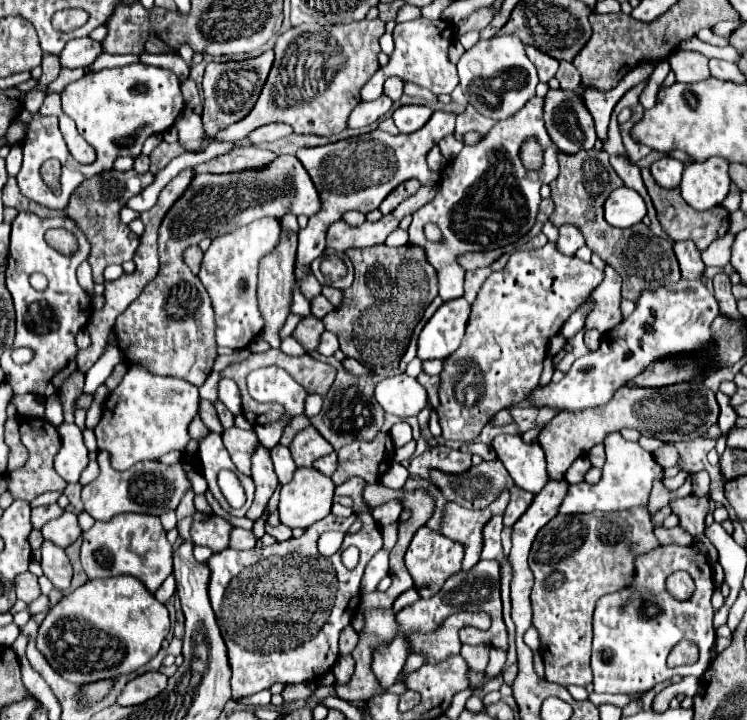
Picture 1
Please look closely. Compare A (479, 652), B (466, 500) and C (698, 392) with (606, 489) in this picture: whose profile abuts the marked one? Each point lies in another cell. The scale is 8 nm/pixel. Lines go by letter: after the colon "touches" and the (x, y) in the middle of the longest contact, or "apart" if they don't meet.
A: apart
B: apart
C: touches (608, 433)

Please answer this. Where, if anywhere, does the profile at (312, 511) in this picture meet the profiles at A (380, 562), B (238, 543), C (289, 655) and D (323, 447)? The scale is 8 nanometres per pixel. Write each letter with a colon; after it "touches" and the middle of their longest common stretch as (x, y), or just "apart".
A: apart
B: apart
C: touches (318, 521)
D: touches (304, 466)

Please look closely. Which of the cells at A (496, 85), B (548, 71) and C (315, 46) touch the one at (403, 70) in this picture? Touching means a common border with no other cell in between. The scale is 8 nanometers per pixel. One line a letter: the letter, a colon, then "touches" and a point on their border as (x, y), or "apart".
A: touches (458, 77)
B: apart
C: touches (365, 83)

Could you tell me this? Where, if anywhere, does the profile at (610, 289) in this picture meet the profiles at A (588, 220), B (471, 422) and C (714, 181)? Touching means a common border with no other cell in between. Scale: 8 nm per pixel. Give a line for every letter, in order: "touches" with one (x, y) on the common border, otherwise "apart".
A: touches (617, 273)
B: touches (598, 285)
C: apart

